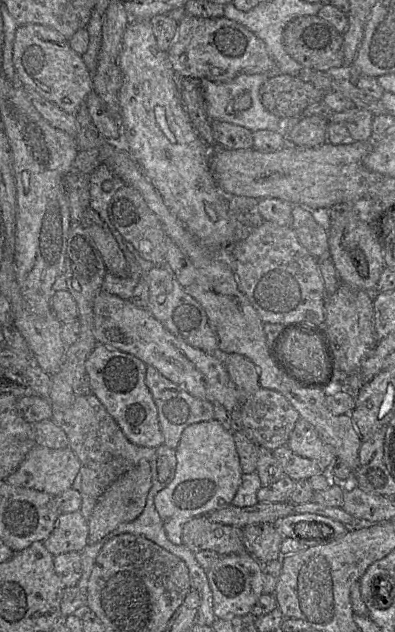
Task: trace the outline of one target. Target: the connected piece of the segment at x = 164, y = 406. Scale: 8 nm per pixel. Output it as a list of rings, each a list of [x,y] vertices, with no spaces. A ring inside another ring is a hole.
[[[146,365],[145,384],[149,389],[157,408],[158,422],[163,444],[175,450],[183,430],[193,424],[213,419],[213,403],[194,397],[160,374],[154,367]]]

